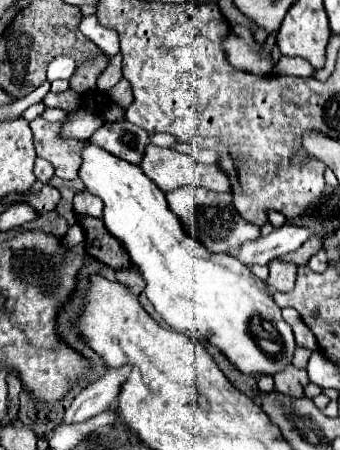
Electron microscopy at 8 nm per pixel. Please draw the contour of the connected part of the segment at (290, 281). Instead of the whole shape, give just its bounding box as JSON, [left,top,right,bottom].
[267,260,297,292]

